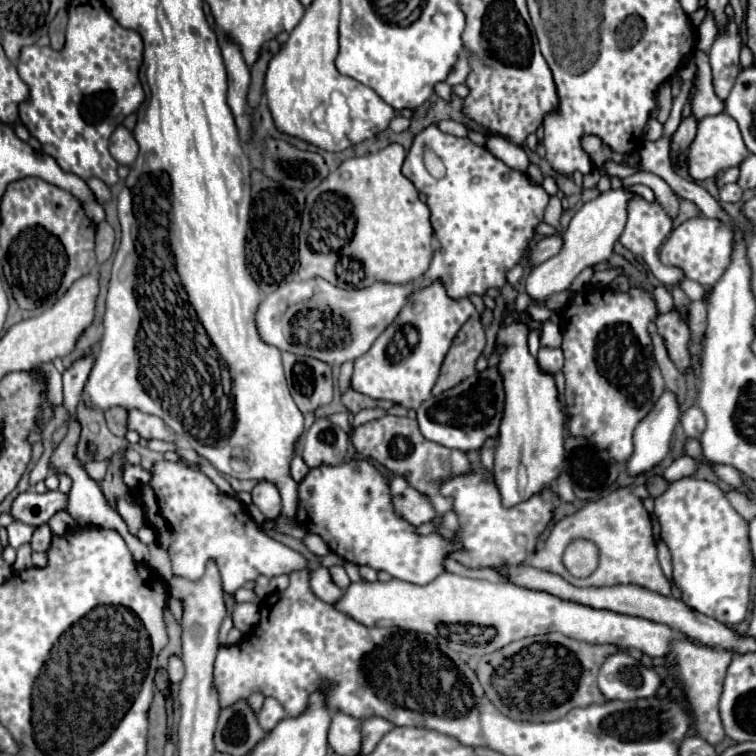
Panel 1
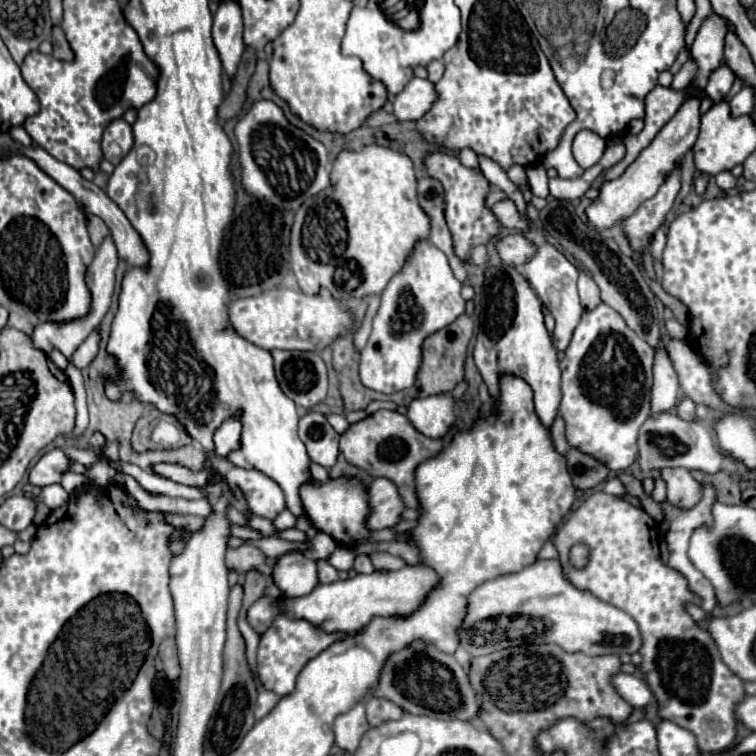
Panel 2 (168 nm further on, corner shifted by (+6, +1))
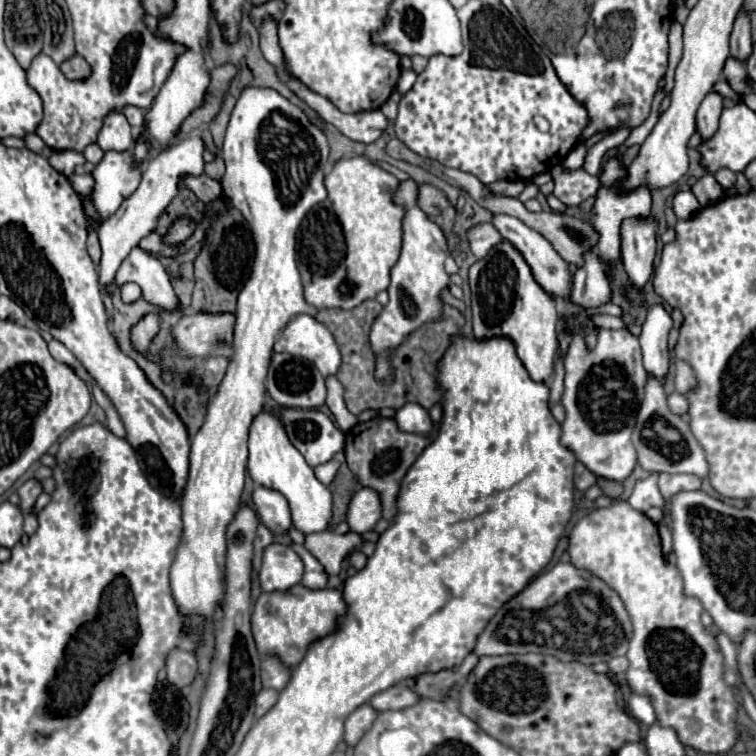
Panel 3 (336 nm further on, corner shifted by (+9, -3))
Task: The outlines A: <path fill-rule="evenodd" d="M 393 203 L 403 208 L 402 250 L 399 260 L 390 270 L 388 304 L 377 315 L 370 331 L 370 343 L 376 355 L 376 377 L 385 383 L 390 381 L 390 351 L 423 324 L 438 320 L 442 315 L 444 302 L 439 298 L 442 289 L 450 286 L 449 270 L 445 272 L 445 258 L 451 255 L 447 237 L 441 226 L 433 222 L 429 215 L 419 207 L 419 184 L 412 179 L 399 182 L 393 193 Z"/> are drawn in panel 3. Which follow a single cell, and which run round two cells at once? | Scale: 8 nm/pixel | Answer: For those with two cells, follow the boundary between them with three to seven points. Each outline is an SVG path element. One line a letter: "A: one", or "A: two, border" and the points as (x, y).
A: one

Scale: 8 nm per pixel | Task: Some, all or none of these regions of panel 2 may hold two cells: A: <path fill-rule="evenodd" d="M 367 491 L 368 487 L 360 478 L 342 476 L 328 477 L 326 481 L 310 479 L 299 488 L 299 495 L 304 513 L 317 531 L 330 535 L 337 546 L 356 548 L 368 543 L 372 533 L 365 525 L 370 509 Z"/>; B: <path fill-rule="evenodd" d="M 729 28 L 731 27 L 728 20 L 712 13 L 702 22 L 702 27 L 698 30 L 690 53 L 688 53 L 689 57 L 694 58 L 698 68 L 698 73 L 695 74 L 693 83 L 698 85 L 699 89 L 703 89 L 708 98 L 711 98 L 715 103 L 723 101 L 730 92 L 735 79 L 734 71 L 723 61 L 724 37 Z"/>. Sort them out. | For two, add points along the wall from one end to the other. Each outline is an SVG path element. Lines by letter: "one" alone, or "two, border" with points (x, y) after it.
A: one
B: two, border (723, 61), (708, 76), (704, 89)

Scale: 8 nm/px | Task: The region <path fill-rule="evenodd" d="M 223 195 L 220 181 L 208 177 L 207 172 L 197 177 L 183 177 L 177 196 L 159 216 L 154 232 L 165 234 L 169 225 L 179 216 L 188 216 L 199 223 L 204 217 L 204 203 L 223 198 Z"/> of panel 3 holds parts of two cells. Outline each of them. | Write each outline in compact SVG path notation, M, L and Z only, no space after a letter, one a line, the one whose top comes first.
M207 172L197 177L183 177L181 185L186 186L187 189L194 192L196 199L201 201L201 203L207 203L217 198L223 198L224 195L220 181L208 177Z
M181 185L177 196L171 200L166 210L163 210L163 213L159 216L154 232L160 235L165 234L169 225L179 216L188 216L199 223L204 217L204 209L204 203L196 199L194 192Z

